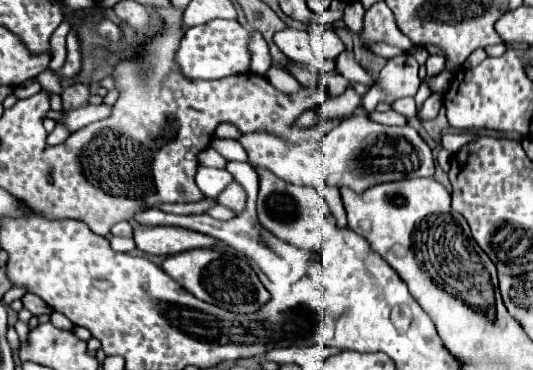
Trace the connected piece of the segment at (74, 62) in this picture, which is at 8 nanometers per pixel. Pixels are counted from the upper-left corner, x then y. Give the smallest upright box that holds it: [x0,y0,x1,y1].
[57,31,81,77]

